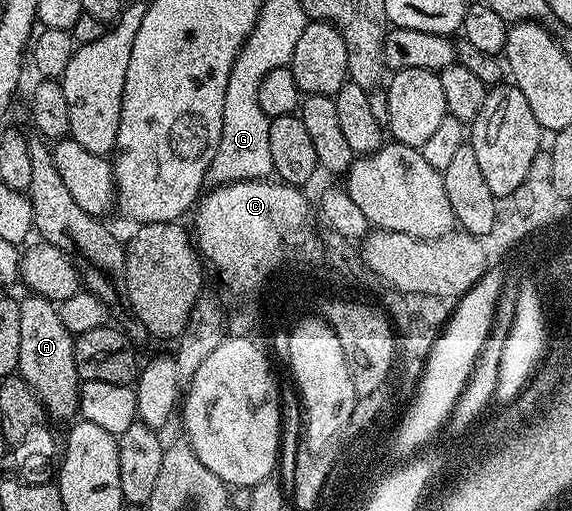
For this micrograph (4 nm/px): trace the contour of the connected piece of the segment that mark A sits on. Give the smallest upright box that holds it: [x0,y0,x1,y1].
[17,295,81,422]

